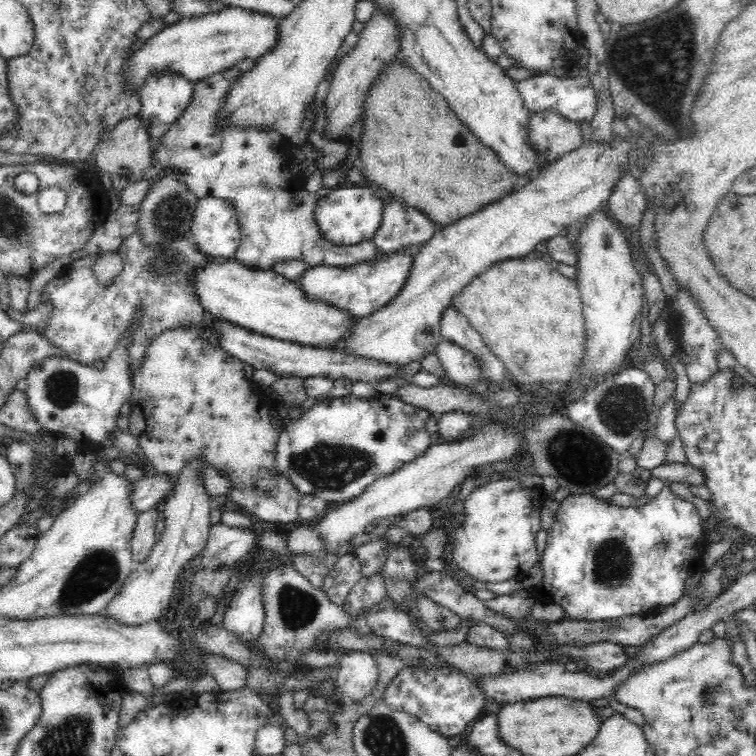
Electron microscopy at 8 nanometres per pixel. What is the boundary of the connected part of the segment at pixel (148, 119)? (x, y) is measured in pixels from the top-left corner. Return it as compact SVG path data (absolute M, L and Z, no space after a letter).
M172 71L150 73L145 78L144 84L139 88L140 112L137 116L148 131L152 142L165 135L171 124L175 123L177 118L185 112L192 97L193 83L178 73L172 73Z

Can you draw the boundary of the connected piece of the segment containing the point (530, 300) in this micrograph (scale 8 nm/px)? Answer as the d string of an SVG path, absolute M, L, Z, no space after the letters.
M532 251L523 257L502 260L492 264L490 268L476 276L474 280L471 280L470 284L466 284L466 289L451 300L453 308L466 317L470 326L480 333L482 340L486 343L486 347L504 363L506 370L512 374L514 382L519 382L519 384L539 384L553 390L554 388L564 387L578 378L578 368L580 368L580 364L584 360L584 346L586 346L586 327L584 327L583 305L580 292L575 280L558 273L548 261L542 259L540 251Z

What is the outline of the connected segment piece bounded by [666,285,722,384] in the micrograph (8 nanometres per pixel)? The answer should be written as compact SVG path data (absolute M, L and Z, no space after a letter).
M678 288L678 296L667 302L670 310L669 325L672 329L675 347L674 353L687 370L687 376L692 384L707 381L715 372L718 372L718 350L722 350L722 341L718 339L718 333L710 325L708 317L704 315L701 304L686 288Z

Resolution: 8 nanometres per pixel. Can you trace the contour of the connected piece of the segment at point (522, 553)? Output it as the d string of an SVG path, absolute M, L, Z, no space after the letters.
M510 478L496 480L496 482L485 484L484 486L476 487L472 492L467 496L467 499L464 501L463 515L462 518L464 521L461 523L459 528L455 531L453 535L453 551L452 558L453 561L460 567L463 571L466 571L469 575L472 575L475 579L478 579L482 582L506 582L506 580L521 580L524 575L538 562L538 553L536 553L536 545L534 544L534 538L536 533L540 530L540 509L542 506L538 508L534 508L532 506L534 497L533 494L536 492L540 492L542 496L544 496L544 490L542 492L541 489L534 489L524 487L522 485L522 481Z

